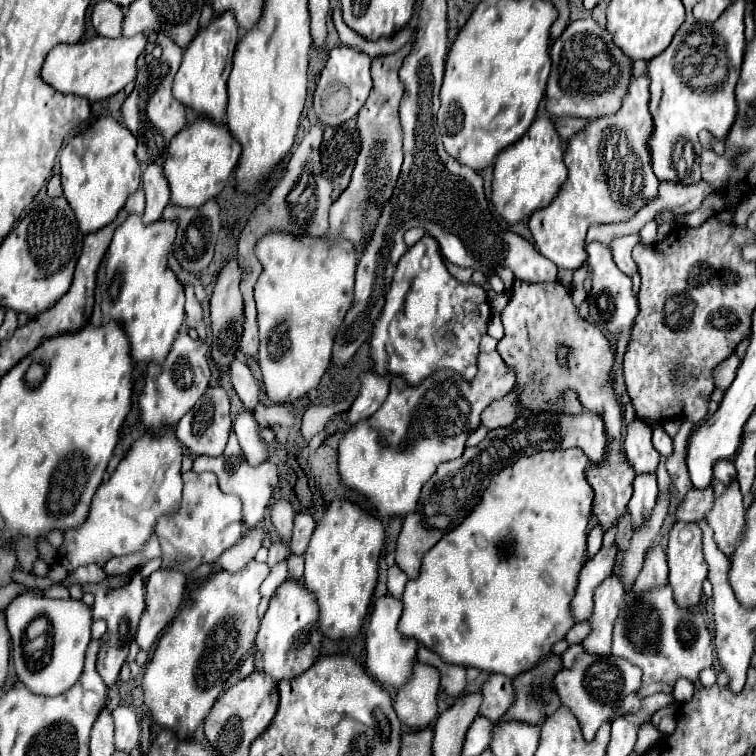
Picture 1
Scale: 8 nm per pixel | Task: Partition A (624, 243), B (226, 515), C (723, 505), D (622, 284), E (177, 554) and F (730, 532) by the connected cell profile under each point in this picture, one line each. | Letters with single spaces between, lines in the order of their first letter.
A
B E
C F
D

